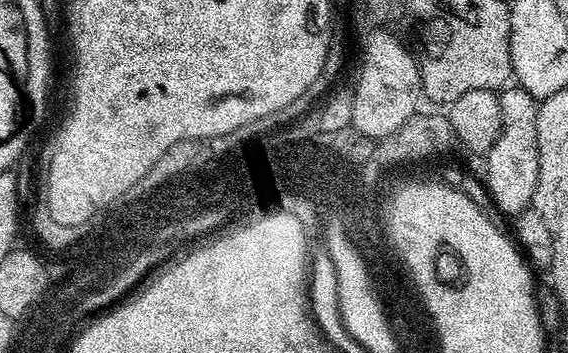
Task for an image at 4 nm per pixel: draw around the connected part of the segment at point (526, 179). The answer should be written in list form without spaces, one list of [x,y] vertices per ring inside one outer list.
[[[511,84],[499,94],[501,104],[501,120],[503,127],[493,144],[493,148],[485,155],[487,174],[485,185],[491,192],[494,209],[503,214],[518,216],[523,210],[531,206],[533,192],[537,188],[537,100],[534,96],[518,84]]]

